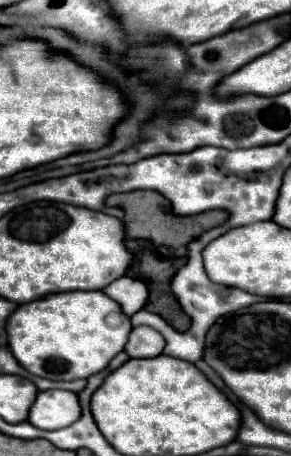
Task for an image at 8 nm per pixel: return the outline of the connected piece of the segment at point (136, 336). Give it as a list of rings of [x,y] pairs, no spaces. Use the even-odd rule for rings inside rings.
[[[142,325],[132,329],[126,345],[126,353],[130,357],[156,357],[162,355],[164,347],[166,347],[164,337],[156,329]]]

